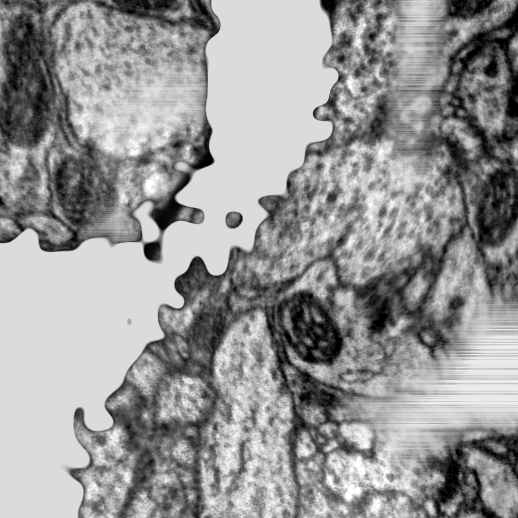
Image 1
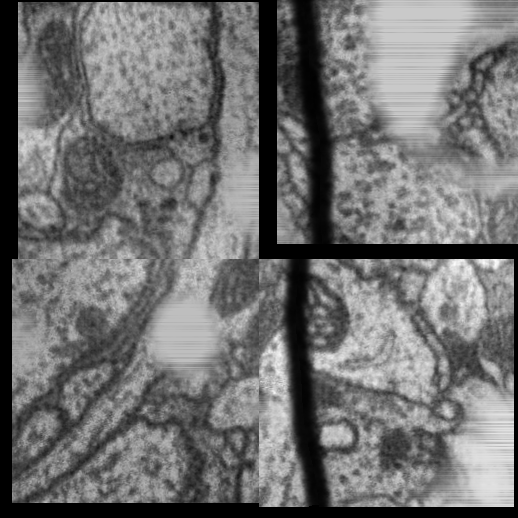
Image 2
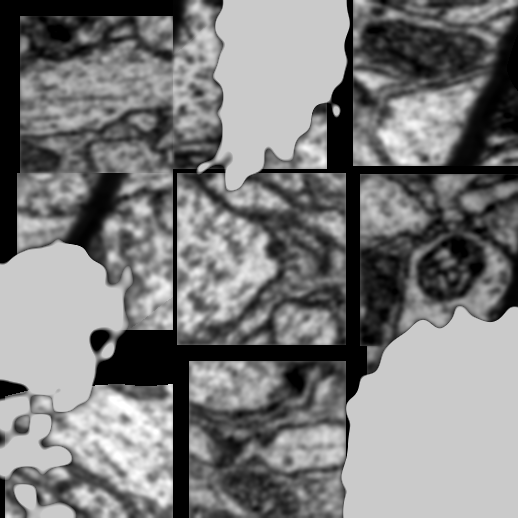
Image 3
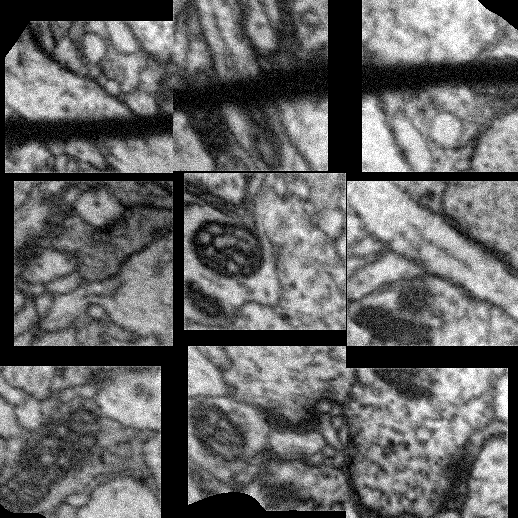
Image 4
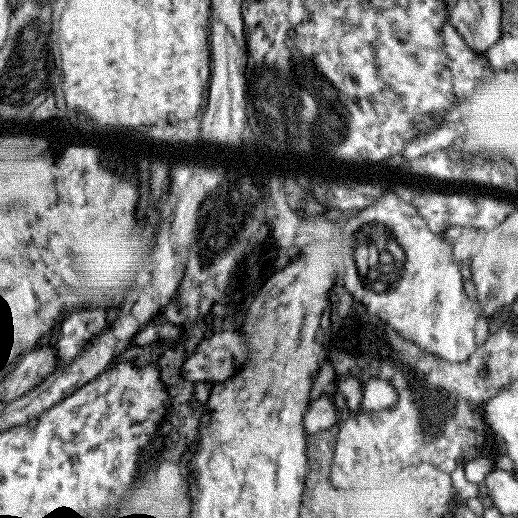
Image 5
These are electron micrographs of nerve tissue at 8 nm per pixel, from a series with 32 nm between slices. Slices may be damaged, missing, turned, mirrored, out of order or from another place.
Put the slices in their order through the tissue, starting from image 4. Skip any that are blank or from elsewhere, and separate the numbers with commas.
4, 1, 2, 5, 3

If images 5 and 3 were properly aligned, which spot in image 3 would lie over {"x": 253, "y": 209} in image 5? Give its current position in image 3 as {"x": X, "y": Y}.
{"x": 269, "y": 511}

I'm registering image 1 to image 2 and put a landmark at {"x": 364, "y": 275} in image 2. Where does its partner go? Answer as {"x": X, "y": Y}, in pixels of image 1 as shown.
{"x": 359, "y": 296}

